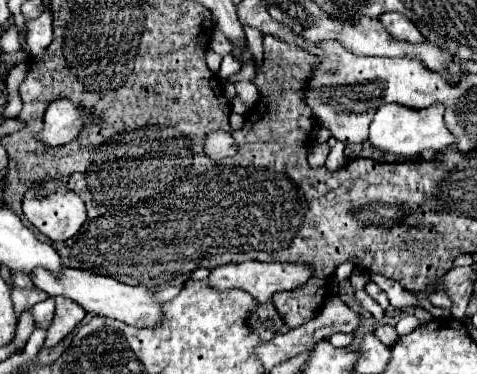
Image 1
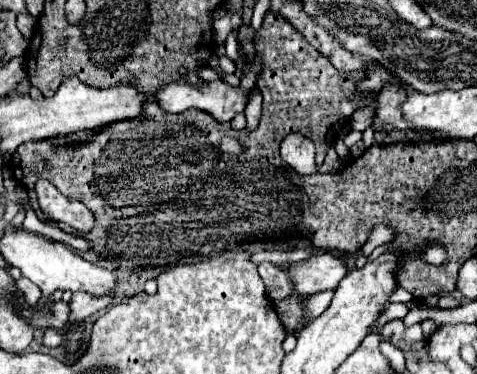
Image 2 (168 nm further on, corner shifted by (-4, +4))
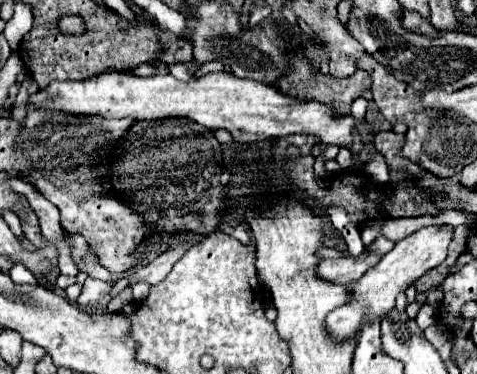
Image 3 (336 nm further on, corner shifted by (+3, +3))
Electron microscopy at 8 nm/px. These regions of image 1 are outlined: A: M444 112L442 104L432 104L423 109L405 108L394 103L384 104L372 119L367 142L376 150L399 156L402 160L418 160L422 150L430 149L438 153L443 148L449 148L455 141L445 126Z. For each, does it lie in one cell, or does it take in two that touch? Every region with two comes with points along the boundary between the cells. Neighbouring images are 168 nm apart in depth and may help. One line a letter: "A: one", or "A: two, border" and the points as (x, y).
A: one

